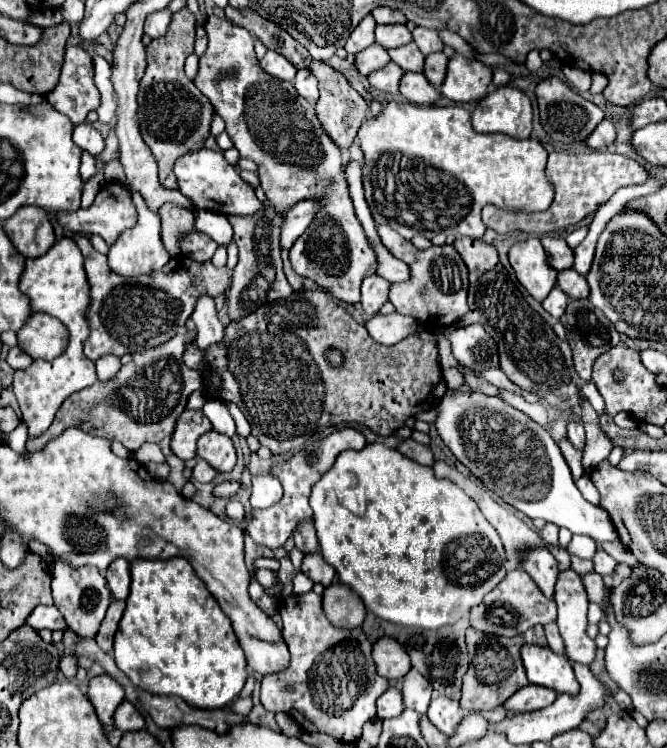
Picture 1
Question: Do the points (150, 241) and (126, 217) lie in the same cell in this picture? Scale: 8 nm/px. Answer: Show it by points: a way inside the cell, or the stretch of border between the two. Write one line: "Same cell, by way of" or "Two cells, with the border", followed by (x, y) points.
Two cells, with the border (109, 246), (114, 245), (124, 231), (132, 229), (138, 222), (138, 212), (132, 201), (130, 190)

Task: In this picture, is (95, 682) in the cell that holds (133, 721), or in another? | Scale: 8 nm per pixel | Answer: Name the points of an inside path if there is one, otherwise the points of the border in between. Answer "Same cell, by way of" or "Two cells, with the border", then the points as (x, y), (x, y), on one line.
Two cells, with the border (115, 727), (114, 713), (116, 712), (116, 709), (122, 704), (122, 701), (125, 700)

